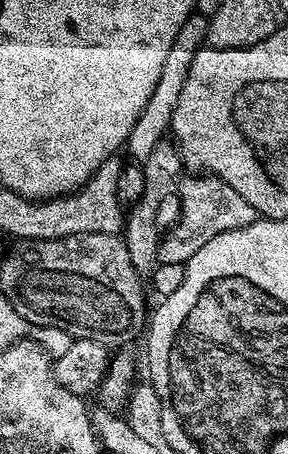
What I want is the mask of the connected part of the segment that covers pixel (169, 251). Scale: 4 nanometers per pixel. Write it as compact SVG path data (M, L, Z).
M185 175L178 188L179 200L180 221L165 231L160 242L158 260L161 264L185 265L191 256L202 250L202 246L206 246L206 242L210 242L210 238L218 238L218 234L226 230L250 226L258 218L254 206L250 206L250 202L246 202L246 198L238 194L238 190L234 190L216 176Z

